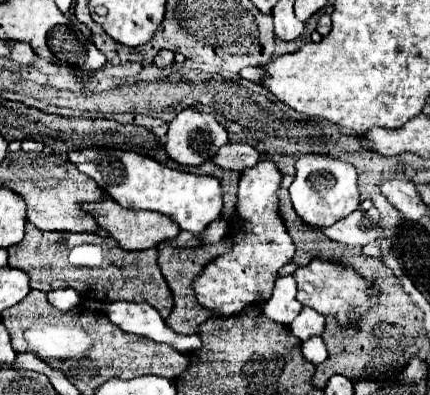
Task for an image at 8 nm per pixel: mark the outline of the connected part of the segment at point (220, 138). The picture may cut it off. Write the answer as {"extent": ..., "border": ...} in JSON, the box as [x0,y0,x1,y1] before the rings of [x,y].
{"extent":[165,109,227,165],"border":[[[183,109],[169,123],[165,149],[169,157],[181,165],[201,165],[227,141],[225,127],[213,115]]]}

